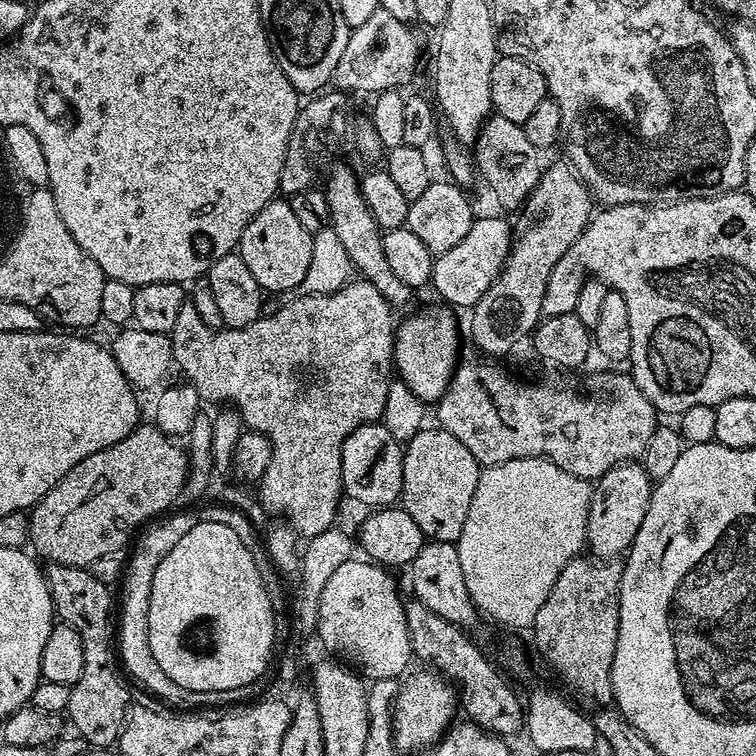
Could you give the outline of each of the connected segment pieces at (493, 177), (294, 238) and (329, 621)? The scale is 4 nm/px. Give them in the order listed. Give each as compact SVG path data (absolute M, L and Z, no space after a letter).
M495 114L489 115L484 121L474 141L475 171L484 175L493 198L504 208L519 209L534 190L534 186L538 186L542 171L540 156L541 153L534 146L534 142L526 138L521 125L510 122L510 118Z
M277 198L271 200L246 226L238 245L238 255L242 262L254 274L258 286L265 292L288 292L291 293L306 278L306 270L310 270L310 250L312 249L312 233L306 230L306 226L298 223L291 203L287 199Z
M351 558L343 562L342 566L327 579L326 586L320 594L315 631L326 649L336 651L341 657L336 656L351 665L361 677L369 681L396 680L409 671L408 663L413 663L414 660L410 634L406 626L404 600L396 589L396 580L392 577L395 575L389 569L367 558L359 559Z

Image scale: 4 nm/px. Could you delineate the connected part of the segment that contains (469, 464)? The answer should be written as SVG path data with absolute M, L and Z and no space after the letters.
M424 426L420 432L407 440L404 448L404 465L402 466L402 490L399 503L418 522L418 530L428 540L441 540L455 544L456 539L462 534L462 526L466 522L466 514L470 514L470 502L474 498L474 490L478 490L478 478L482 465L476 461L474 454L454 438L444 428L439 426Z

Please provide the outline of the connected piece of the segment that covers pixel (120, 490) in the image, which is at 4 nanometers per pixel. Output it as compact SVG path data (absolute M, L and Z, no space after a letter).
M144 422L135 428L130 434L126 434L126 438L114 442L114 446L106 446L106 450L98 450L94 454L82 458L82 462L78 462L78 466L74 466L74 470L70 470L70 474L66 474L61 478L59 482L56 483L55 486L53 486L31 509L28 530L30 533L31 547L36 547L37 553L35 552L35 555L37 557L45 556L45 561L54 564L61 564L62 566L88 568L94 562L98 562L98 558L106 558L107 556L115 556L123 553L123 548L125 547L125 551L125 549L129 547L130 541L137 535L138 529L141 526L155 521L161 514L167 513L169 509L173 507L171 504L174 503L180 495L185 495L185 484L188 483L189 476L188 453L183 447L181 447L181 445L179 448L176 444L179 443L177 443L173 437L167 436L162 430L156 427L155 423L148 422L147 424L147 422Z

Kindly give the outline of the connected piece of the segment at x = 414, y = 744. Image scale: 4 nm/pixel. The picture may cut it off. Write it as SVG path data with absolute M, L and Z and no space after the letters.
M424 671L428 672L420 672L417 676L409 675L403 681L405 684L399 685L396 693L392 732L396 751L400 754L404 754L404 752L420 754L425 748L431 748L448 731L453 723L452 715L455 714L456 708L458 712L457 689L435 671Z

